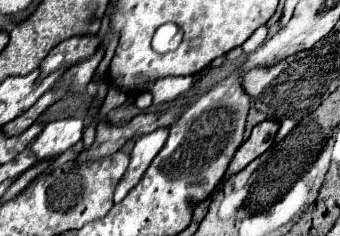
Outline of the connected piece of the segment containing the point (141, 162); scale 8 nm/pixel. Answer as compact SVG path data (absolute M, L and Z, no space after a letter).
M160 127L160 129L152 131L152 133L142 135L136 141L136 145L132 149L132 155L130 155L130 165L126 169L126 175L120 179L120 183L118 183L118 187L114 191L114 203L120 203L126 197L126 193L142 179L144 171L152 163L154 155L164 147L166 139L168 139L168 129Z

